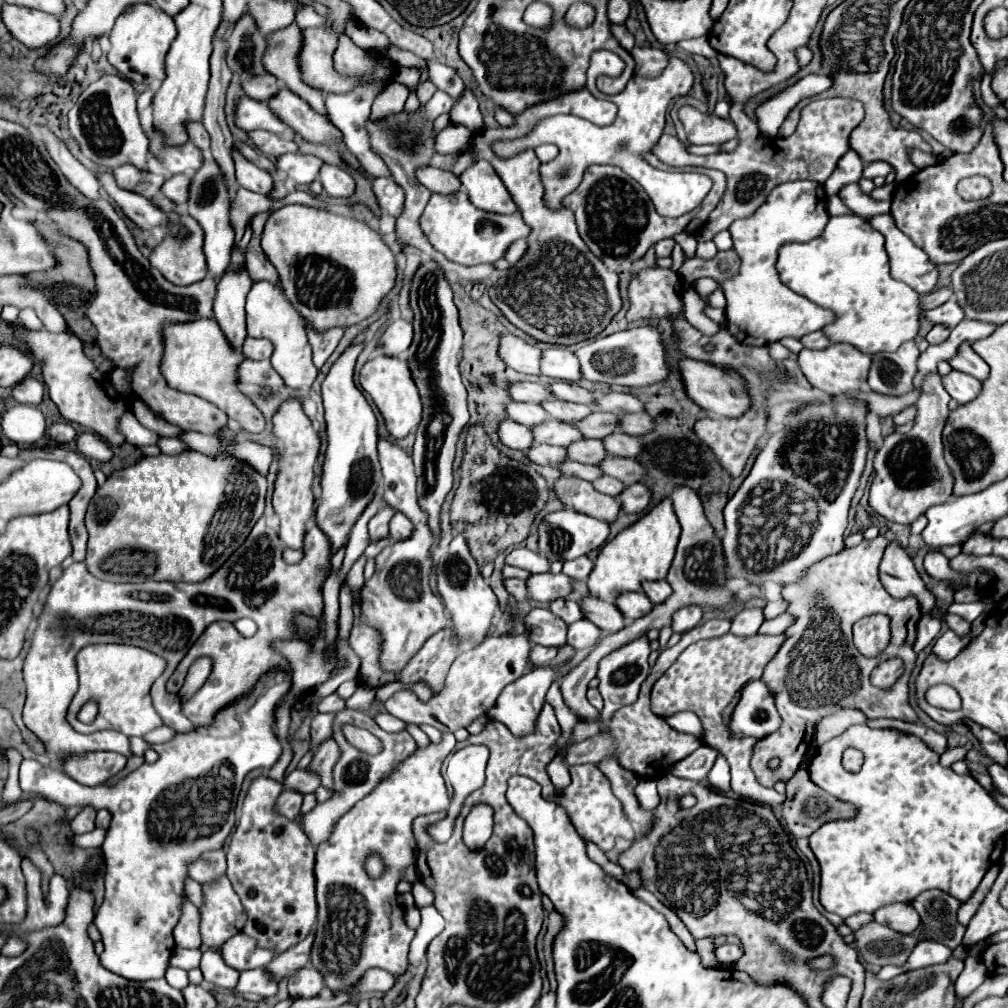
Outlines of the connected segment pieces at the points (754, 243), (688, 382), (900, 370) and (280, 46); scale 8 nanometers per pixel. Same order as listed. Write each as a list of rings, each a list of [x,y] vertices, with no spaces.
[[[790,181],[778,185],[752,217],[730,225],[734,251],[738,253],[742,265],[734,277],[720,283],[720,289],[726,295],[726,331],[736,337],[736,341],[742,345],[766,347],[784,337],[802,337],[804,333],[822,329],[834,321],[831,310],[822,309],[788,289],[776,271],[778,249],[792,241],[806,243],[818,237],[828,219],[824,187],[816,181]]]
[[[680,359],[678,371],[680,371],[680,379],[682,379],[682,385],[684,385],[686,397],[690,401],[694,401],[696,405],[702,405],[702,409],[706,411],[708,417],[712,417],[712,419],[740,417],[748,409],[750,399],[746,395],[744,381],[736,373],[722,371],[722,369],[718,369],[710,363],[694,361],[694,359]]]
[[[914,341],[900,345],[894,353],[872,355],[872,367],[868,375],[868,385],[880,395],[900,397],[914,391],[914,377],[918,373],[918,347]]]
[[[288,25],[288,29],[278,29],[276,33],[266,37],[268,53],[264,53],[264,69],[272,73],[278,81],[282,81],[292,93],[300,95],[304,101],[316,109],[316,113],[324,113],[324,97],[322,91],[308,87],[300,79],[298,69],[298,49],[300,49],[300,29],[298,25]]]

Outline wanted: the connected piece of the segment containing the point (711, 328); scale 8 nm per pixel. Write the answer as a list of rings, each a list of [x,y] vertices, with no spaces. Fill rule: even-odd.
[[[686,287],[682,299],[684,299],[684,317],[690,321],[690,325],[694,325],[704,335],[714,335],[720,329],[712,319],[706,317],[704,313],[706,303],[692,287]]]

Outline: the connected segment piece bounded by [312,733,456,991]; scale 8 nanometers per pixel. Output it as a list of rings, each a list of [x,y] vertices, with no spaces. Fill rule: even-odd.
[[[442,733],[440,743],[418,747],[416,753],[400,761],[368,797],[360,799],[342,815],[330,839],[316,849],[318,921],[312,965],[322,973],[328,989],[352,989],[370,967],[386,969],[392,975],[400,975],[408,969],[408,945],[414,931],[404,923],[404,907],[396,901],[396,885],[402,879],[402,871],[414,863],[416,843],[410,827],[414,817],[448,811],[450,807],[440,767],[454,745],[454,735]],[[370,851],[380,853],[386,863],[386,873],[380,879],[370,879],[364,871],[364,859]]]

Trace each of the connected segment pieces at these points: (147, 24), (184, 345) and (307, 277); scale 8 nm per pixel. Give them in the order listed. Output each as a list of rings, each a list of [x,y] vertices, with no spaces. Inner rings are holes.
[[[150,3],[130,5],[116,19],[112,33],[108,35],[110,45],[112,45],[108,51],[108,61],[126,79],[130,79],[134,83],[150,85],[150,89],[158,89],[160,83],[164,81],[164,57],[166,57],[174,37],[176,37],[176,27],[174,27],[174,19],[168,13],[164,13],[162,9],[158,9]]]
[[[200,319],[188,323],[166,323],[162,329],[164,337],[164,355],[160,361],[160,371],[168,385],[178,391],[192,393],[204,397],[218,405],[230,419],[238,421],[244,431],[260,433],[266,423],[262,413],[254,407],[254,403],[236,389],[236,367],[244,359],[240,351],[234,351],[224,333],[220,331],[214,319]]]
[[[286,205],[274,211],[264,225],[262,249],[280,275],[284,295],[320,331],[364,321],[394,287],[396,259],[380,233],[326,209]]]

